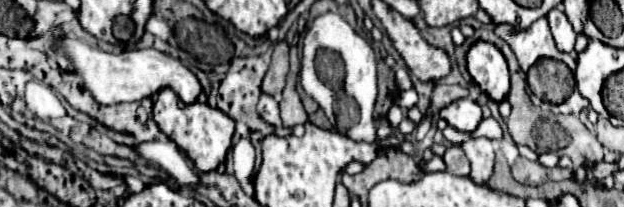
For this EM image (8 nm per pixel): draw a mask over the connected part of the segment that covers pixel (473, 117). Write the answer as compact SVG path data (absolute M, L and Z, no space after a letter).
M469 97L453 101L441 111L441 117L459 131L475 131L481 121L481 107Z

